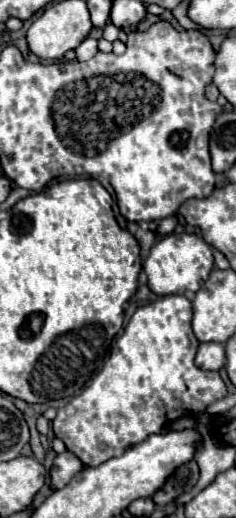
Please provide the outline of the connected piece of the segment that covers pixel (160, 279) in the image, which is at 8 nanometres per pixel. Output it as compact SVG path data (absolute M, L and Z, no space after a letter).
M178 232L164 236L150 252L150 256L144 262L144 272L148 274L148 286L156 296L170 296L170 294L188 294L198 292L210 270L214 266L212 246L206 244L198 234Z

